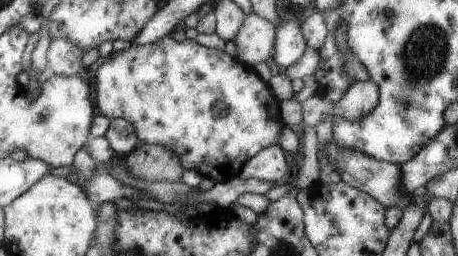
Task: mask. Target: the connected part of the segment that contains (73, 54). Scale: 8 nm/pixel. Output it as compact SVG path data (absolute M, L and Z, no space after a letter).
M65 38L51 40L47 49L47 71L50 74L73 76L83 70L81 58L86 51Z

